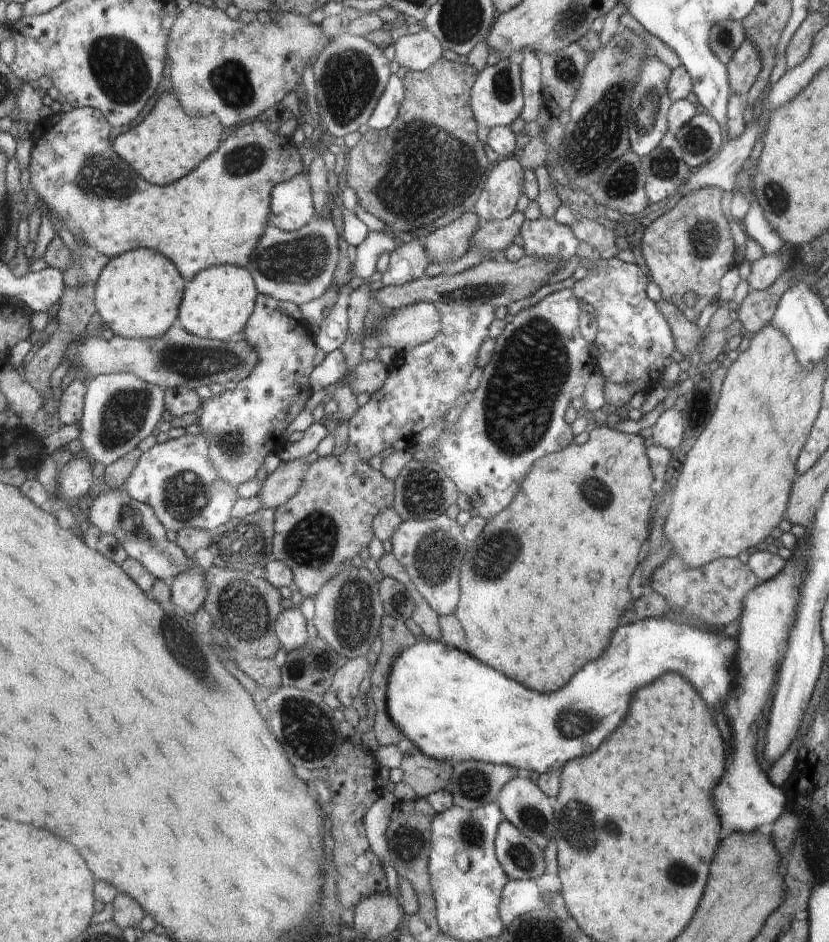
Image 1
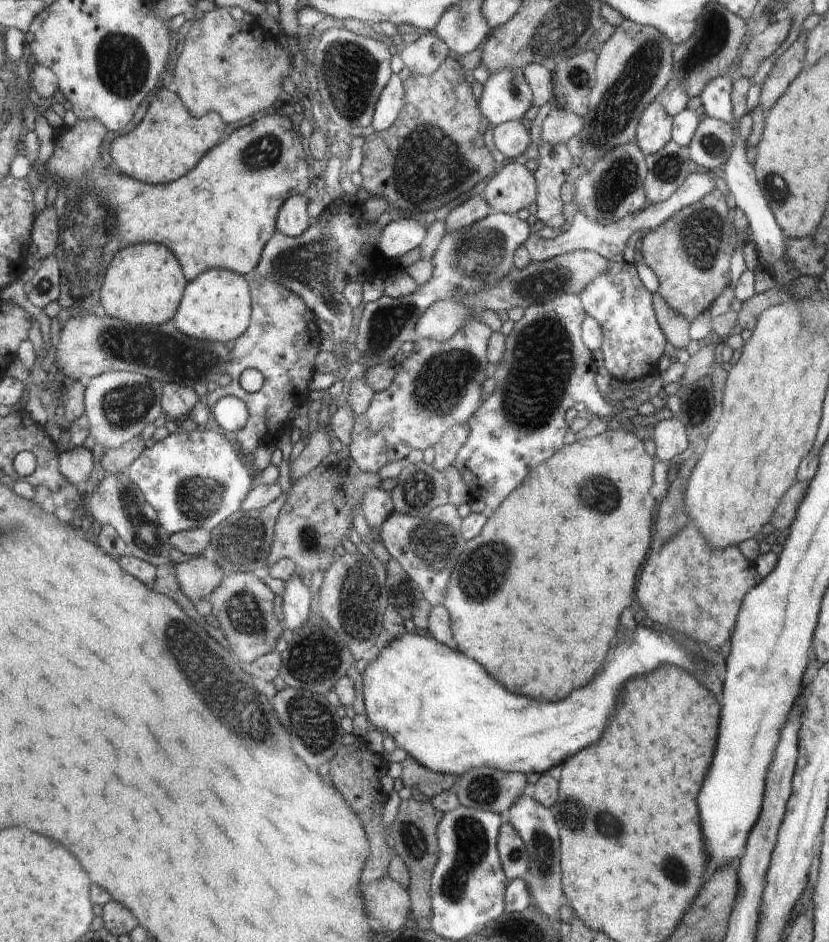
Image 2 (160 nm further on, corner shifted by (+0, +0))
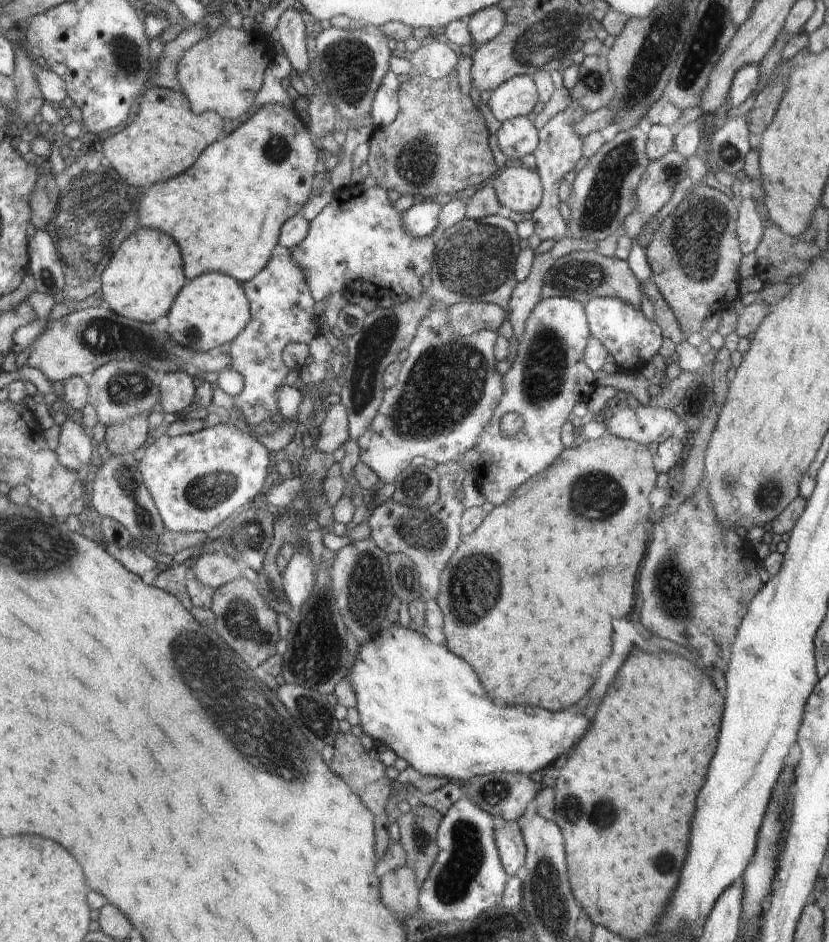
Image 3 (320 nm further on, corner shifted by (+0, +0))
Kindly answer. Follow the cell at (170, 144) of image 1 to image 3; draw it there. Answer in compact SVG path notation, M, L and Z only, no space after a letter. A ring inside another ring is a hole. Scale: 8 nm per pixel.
M152 85L147 87L146 92L142 94L138 114L131 119L131 122L125 127L104 135L103 156L110 161L110 167L126 183L147 188L154 183L168 181L192 168L204 150L219 139L218 136L222 130L224 130L224 124L222 124L222 118L216 114L216 111L197 114L189 105L189 99L182 91Z

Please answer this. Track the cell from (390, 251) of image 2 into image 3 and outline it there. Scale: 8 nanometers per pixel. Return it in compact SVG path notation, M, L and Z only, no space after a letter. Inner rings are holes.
M435 201L416 203L403 214L406 230L415 237L431 235L439 225L440 211L441 207Z

